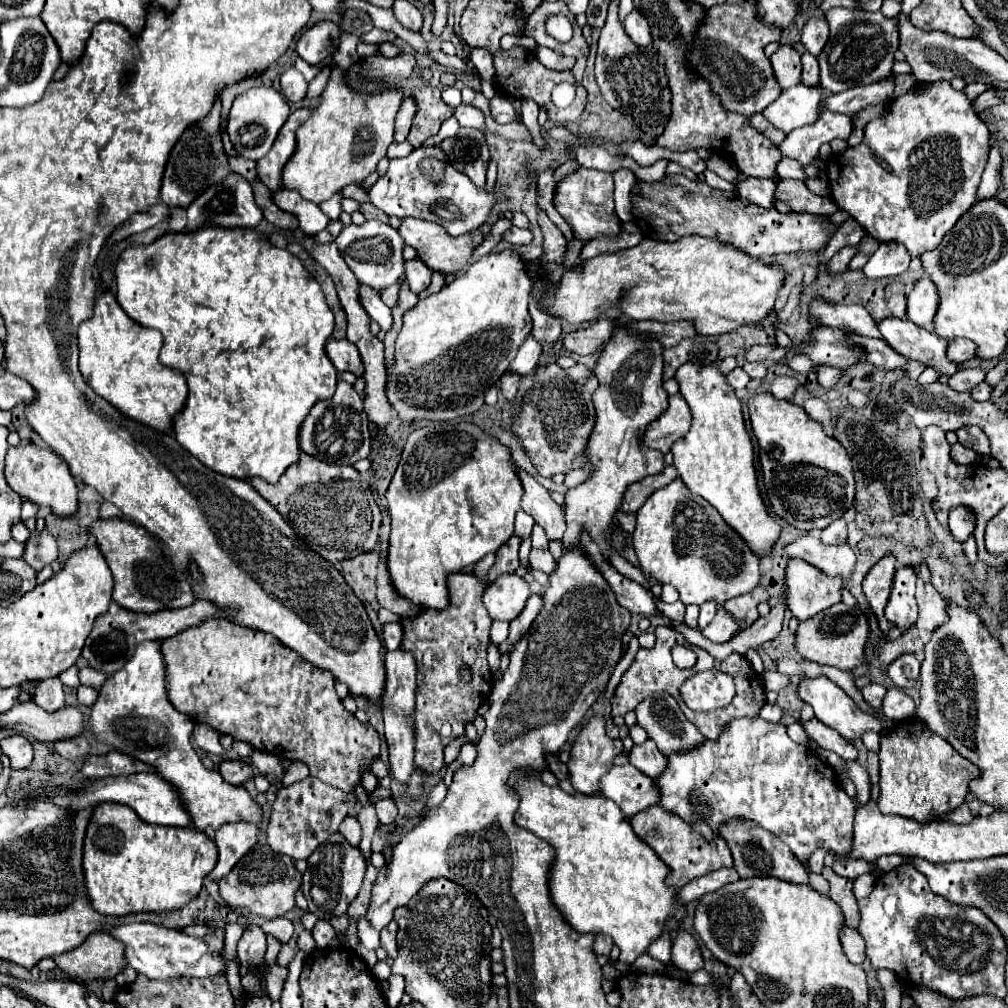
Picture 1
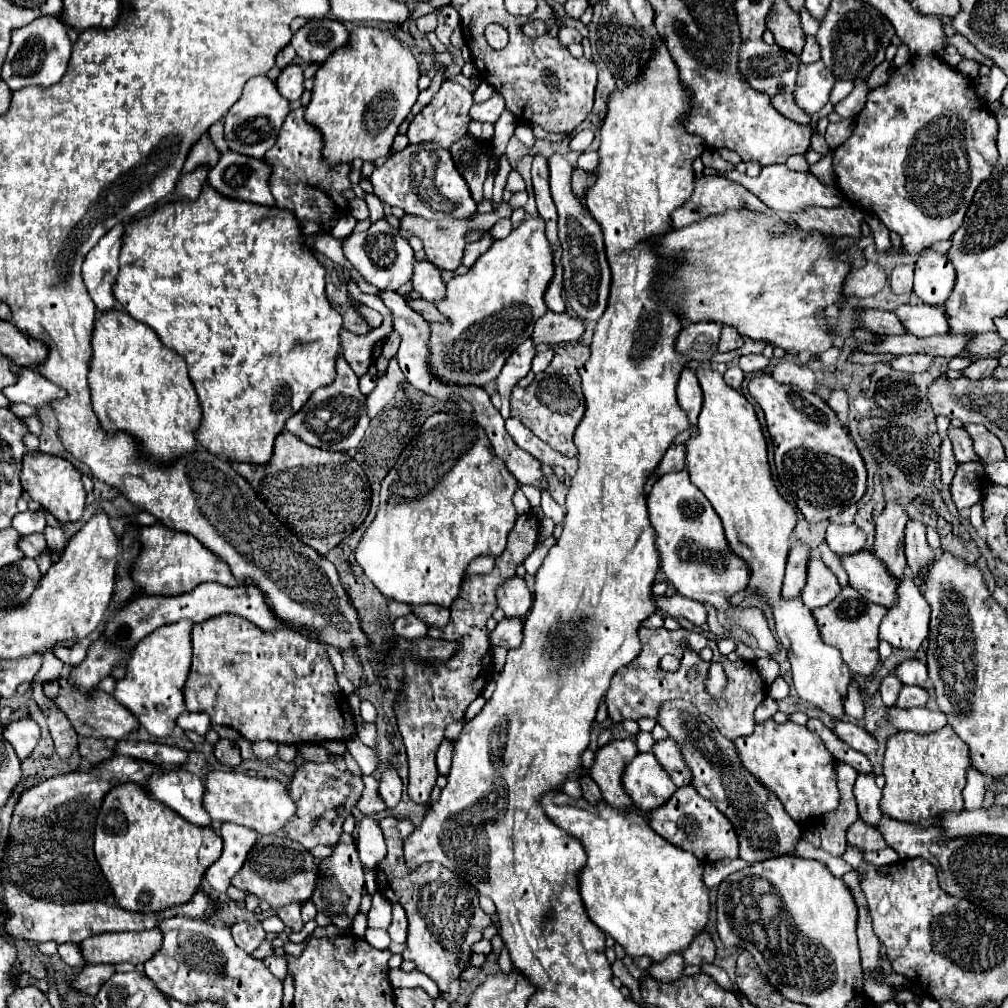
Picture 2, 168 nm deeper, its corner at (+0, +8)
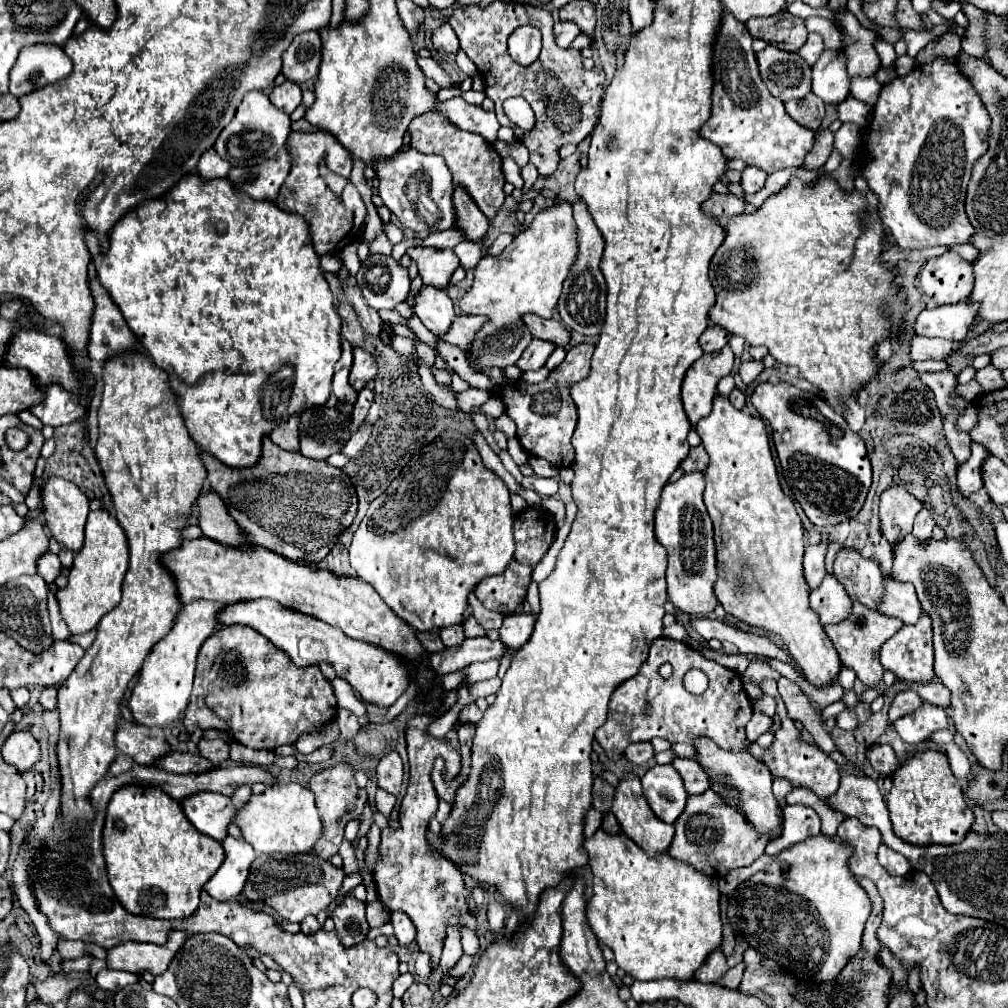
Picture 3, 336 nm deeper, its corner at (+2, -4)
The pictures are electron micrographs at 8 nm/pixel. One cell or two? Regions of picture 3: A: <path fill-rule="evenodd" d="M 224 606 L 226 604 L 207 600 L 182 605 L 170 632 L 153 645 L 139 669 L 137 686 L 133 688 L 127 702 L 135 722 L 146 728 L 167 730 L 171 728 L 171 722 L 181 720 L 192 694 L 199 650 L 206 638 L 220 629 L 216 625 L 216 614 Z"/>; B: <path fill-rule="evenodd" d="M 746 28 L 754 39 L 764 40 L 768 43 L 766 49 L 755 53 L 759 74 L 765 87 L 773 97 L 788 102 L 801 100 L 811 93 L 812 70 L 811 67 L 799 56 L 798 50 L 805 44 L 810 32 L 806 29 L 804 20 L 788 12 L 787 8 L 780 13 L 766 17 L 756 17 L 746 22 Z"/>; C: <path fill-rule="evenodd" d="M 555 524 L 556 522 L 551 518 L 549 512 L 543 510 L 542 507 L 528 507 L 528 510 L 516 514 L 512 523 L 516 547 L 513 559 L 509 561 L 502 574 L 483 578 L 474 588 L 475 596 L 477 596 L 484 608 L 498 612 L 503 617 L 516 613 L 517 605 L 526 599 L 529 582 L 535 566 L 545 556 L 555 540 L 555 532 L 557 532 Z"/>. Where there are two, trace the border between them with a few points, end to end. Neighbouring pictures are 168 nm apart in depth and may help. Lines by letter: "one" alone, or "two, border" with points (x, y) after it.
A: one
B: two, border (768, 45), (771, 44), (786, 51), (797, 53)
C: one

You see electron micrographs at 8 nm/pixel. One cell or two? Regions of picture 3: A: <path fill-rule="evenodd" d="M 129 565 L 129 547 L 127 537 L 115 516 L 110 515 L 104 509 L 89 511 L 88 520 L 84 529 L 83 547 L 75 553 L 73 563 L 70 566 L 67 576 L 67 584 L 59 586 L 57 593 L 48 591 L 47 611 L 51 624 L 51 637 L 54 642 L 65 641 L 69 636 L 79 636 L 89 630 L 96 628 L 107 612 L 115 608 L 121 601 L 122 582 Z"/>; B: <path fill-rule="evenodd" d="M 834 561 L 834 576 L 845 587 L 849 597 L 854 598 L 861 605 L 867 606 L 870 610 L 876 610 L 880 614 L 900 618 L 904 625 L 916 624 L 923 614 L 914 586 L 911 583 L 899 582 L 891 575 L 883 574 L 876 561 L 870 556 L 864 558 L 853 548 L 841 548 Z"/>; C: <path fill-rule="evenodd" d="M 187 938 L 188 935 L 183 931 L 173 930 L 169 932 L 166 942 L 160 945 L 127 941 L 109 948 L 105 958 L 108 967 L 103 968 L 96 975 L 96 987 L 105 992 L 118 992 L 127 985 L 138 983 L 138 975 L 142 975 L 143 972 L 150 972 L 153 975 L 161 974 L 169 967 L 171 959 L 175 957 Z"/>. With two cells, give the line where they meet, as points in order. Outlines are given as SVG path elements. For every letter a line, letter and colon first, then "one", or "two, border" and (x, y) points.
A: two, border (55, 594), (58, 611), (71, 634)
B: two, border (883, 574), (883, 591), (876, 603), (876, 609)
C: two, border (107, 967), (123, 970), (138, 974)

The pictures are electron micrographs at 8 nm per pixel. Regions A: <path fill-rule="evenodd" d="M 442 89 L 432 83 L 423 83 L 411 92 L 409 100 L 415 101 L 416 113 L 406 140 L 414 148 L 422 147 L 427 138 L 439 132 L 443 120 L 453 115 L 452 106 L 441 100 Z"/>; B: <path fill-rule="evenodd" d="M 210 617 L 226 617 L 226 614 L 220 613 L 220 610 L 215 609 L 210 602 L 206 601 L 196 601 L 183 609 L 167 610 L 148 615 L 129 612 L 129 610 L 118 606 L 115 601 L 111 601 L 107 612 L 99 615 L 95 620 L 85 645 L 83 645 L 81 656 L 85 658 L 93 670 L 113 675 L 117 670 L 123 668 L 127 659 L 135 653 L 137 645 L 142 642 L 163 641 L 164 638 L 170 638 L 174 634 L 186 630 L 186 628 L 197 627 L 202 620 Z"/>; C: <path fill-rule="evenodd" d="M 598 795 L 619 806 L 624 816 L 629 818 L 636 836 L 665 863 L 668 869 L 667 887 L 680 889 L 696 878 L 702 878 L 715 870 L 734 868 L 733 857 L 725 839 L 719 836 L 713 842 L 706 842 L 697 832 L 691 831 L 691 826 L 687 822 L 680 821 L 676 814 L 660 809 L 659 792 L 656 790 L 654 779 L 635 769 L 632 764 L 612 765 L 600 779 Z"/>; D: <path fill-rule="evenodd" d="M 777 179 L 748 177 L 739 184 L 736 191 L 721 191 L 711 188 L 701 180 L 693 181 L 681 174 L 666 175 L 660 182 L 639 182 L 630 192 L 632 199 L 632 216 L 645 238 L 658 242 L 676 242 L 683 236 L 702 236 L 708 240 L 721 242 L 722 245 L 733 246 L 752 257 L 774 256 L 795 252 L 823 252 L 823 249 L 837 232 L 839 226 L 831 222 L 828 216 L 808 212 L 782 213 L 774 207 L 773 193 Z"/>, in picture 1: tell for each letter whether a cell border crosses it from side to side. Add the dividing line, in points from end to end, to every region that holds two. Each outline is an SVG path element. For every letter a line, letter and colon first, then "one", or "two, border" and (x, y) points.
A: one
B: one
C: two, border (657, 804), (648, 805), (629, 818)
D: two, border (737, 190), (740, 196), (752, 204), (764, 209), (773, 207)

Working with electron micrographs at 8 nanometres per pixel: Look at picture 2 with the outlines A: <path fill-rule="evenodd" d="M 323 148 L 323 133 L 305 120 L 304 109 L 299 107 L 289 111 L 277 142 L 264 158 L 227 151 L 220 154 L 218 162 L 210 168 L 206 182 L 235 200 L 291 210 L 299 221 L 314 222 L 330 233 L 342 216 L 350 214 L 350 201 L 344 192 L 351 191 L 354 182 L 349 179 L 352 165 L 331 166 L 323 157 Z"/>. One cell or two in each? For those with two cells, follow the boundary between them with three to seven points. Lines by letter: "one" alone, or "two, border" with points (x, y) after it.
A: two, border (263, 158), (272, 167), (269, 186), (276, 204)

